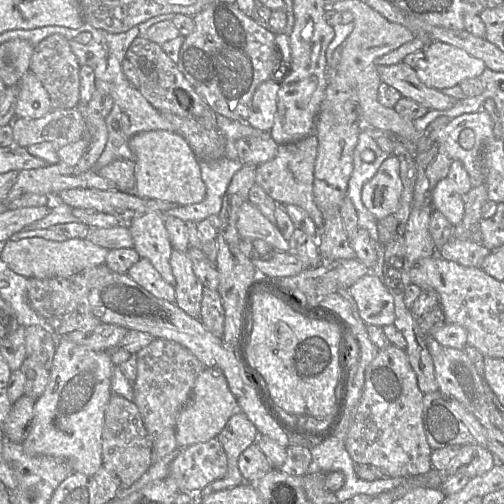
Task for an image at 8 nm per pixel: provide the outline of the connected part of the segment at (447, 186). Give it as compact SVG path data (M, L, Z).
M445 177L440 180L432 194L432 207L440 211L453 225L458 225L464 215L465 196L461 195L455 184Z

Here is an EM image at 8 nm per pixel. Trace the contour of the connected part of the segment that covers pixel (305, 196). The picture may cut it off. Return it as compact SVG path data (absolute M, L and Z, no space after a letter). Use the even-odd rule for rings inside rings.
M315 134L289 144L278 146L275 157L257 167L255 183L280 204L293 204L304 209L320 231L324 225L324 216L315 203L314 169L318 152L318 139Z

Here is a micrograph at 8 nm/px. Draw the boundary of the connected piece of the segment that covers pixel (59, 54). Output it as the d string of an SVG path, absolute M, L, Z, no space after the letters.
M52 34L34 47L29 71L42 83L47 91L52 109L76 108L80 101L80 65L66 38Z

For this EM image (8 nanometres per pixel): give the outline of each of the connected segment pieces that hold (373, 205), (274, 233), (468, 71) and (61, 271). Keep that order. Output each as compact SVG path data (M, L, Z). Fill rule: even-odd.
M391 155L363 185L361 198L375 218L381 220L397 210L402 191L400 162L395 155Z
M249 200L238 211L236 227L241 239L260 239L274 250L289 251L289 241L284 238L277 225L270 222Z
M431 42L424 48L424 53L424 59L418 61L414 70L423 84L439 91L460 85L464 80L478 78L486 68L482 60L444 42Z
M40 237L7 240L1 259L18 275L30 278L70 277L84 269L105 264L109 250L95 245L86 239L67 239L63 242L46 240Z

